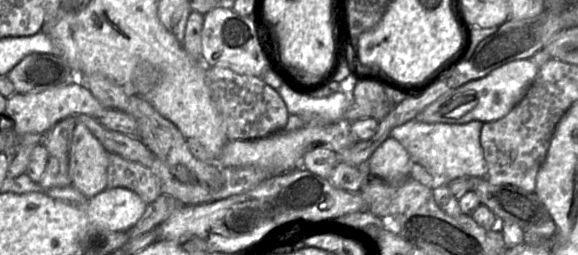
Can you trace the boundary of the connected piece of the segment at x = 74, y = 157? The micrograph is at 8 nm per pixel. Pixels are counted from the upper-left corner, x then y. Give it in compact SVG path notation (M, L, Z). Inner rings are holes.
M77 121L69 154L72 185L91 199L107 188L109 152L88 130Z

